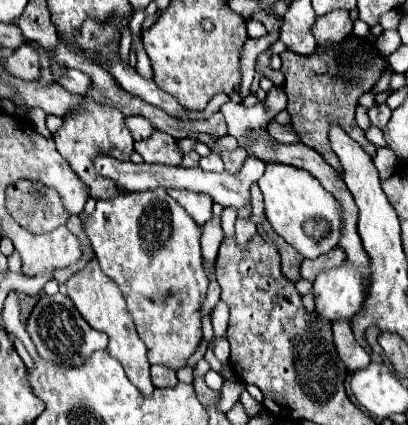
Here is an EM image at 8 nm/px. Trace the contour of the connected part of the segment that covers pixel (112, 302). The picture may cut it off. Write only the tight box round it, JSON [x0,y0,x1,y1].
[67,258,153,394]

